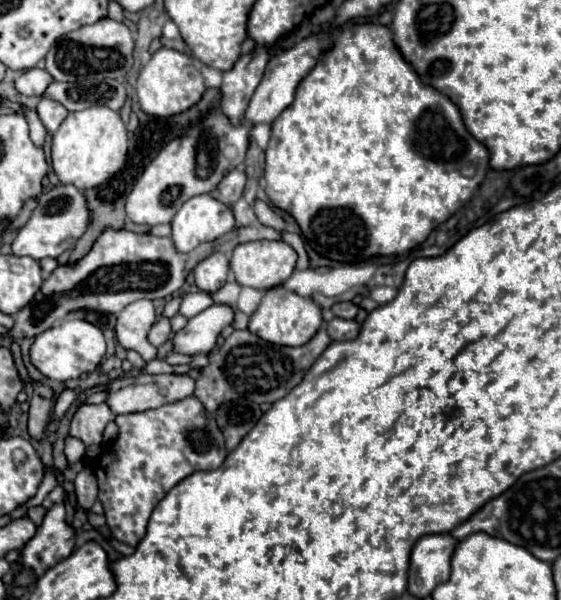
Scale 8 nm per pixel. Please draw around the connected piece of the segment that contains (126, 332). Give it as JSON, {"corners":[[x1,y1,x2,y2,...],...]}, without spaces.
{"corners":[[141,299,125,307,115,323,115,335,123,349,137,351,145,361,157,357,157,347,147,341,147,333,155,323,155,307,153,301]]}

